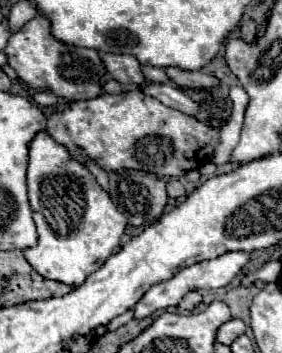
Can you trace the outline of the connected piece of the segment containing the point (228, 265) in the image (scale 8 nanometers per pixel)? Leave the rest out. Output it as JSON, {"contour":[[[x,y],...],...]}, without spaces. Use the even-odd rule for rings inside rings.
{"contour":[[[228,252],[228,254],[222,254],[220,258],[214,258],[214,260],[208,260],[208,262],[198,262],[194,266],[188,266],[186,270],[180,270],[176,272],[168,282],[162,282],[162,284],[156,284],[152,286],[152,290],[148,290],[144,294],[144,298],[136,304],[134,308],[134,320],[142,320],[150,314],[154,314],[156,310],[164,310],[164,308],[170,308],[170,306],[178,306],[180,300],[192,292],[192,290],[200,290],[200,288],[222,288],[222,286],[228,286],[230,280],[238,274],[238,270],[250,260],[250,254],[248,252]]]}

